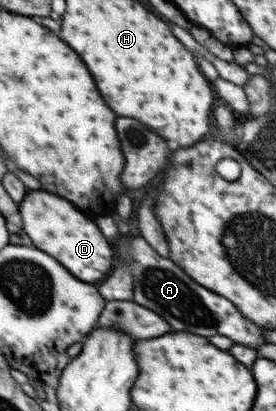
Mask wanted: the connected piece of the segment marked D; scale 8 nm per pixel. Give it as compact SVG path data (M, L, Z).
M29 192L21 202L21 218L23 230L35 242L35 246L53 258L61 258L77 278L85 278L85 282L103 280L113 264L113 250L105 236L99 232L97 224L85 218L71 202L49 194L49 192Z

